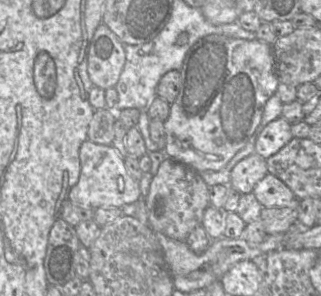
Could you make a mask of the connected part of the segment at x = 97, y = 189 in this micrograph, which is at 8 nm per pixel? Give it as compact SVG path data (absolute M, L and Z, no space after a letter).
M86 139L80 146L80 176L70 189L67 199L84 208L121 208L141 198L139 181L128 173L124 157L112 145L101 145Z

